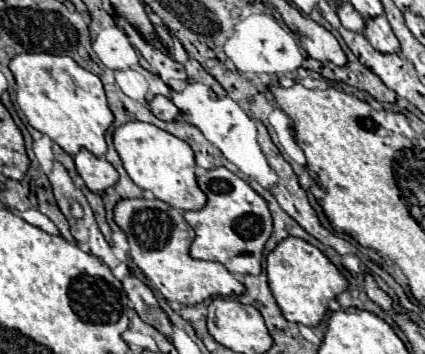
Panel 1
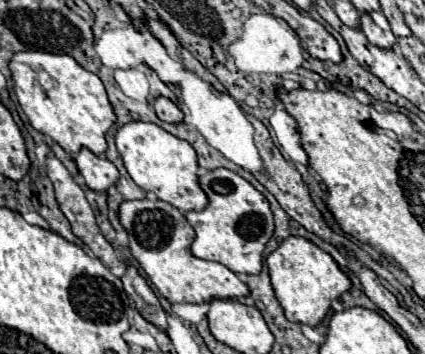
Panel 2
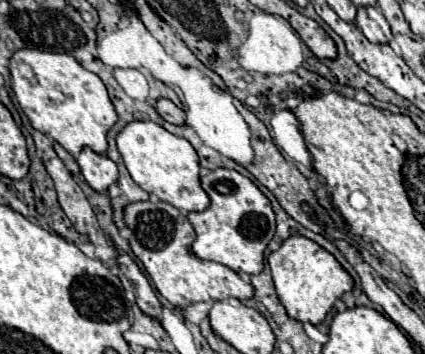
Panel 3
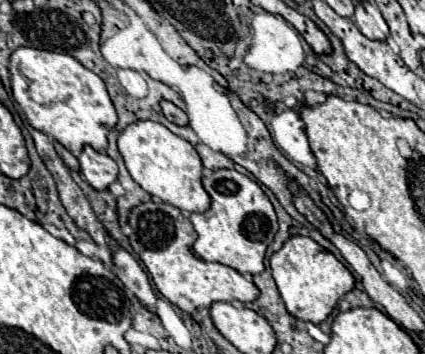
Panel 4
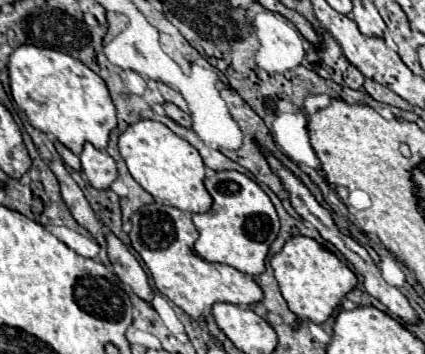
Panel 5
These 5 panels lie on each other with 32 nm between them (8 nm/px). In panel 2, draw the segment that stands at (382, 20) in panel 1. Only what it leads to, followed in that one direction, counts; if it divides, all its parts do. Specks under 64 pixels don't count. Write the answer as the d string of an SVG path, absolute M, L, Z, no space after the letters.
M360 12L360 30L366 34L368 42L380 46L380 48L392 48L394 34L390 30L388 20L382 12Z

